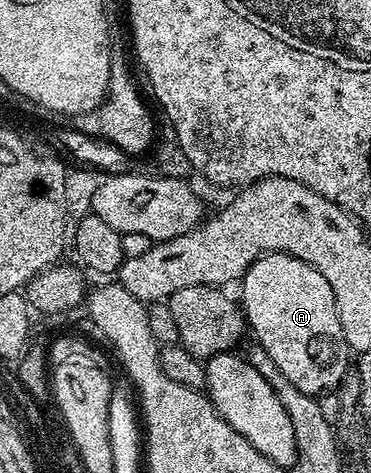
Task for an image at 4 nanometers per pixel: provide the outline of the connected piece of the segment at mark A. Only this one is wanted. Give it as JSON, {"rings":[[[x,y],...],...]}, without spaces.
{"rings":[[[274,252],[273,255],[264,255],[250,267],[242,280],[239,302],[247,323],[256,334],[255,342],[268,354],[270,361],[282,369],[282,377],[294,385],[294,389],[302,389],[302,393],[317,397],[337,390],[342,377],[350,370],[348,355],[350,348],[346,337],[342,333],[342,325],[338,317],[338,309],[334,301],[334,289],[330,289],[326,277],[318,273],[306,261],[298,257],[290,257]]]}

